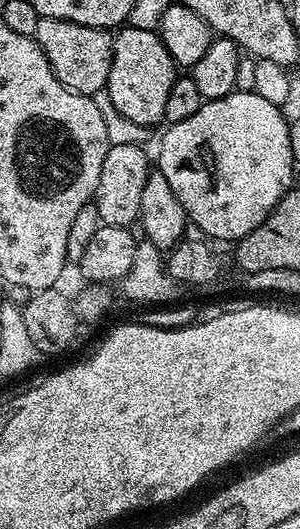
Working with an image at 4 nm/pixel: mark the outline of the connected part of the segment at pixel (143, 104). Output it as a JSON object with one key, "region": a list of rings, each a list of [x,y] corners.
{"region":[[[128,25],[113,36],[106,92],[117,111],[130,123],[149,127],[161,124],[164,121],[166,99],[170,99],[170,87],[174,87],[177,76],[178,66],[170,51],[166,51],[157,30],[139,30]]]}

